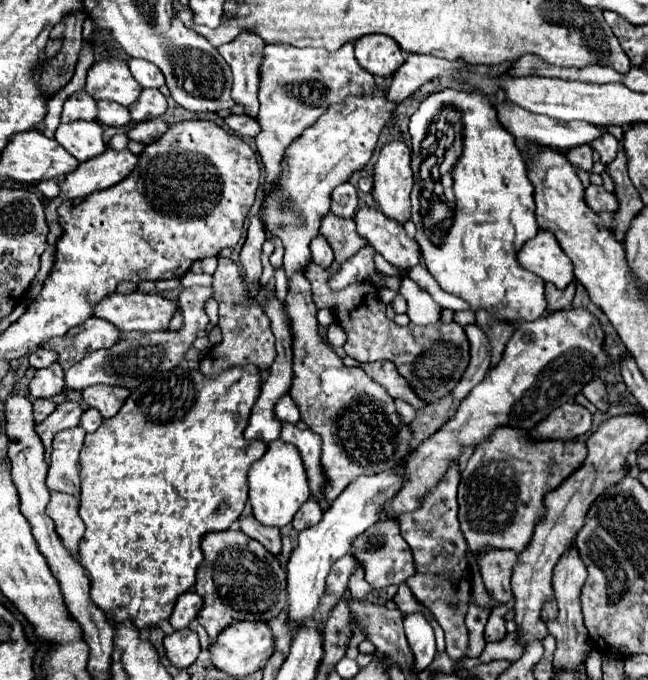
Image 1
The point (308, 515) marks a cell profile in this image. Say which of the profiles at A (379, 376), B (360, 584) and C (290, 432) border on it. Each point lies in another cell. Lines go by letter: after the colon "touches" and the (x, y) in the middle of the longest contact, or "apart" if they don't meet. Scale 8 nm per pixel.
A: apart
B: apart
C: touches (317, 504)

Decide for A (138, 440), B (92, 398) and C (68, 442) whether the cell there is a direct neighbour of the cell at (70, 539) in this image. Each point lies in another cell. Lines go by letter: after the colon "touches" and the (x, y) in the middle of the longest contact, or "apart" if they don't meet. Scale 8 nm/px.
A: touches (83, 523)
B: apart
C: touches (64, 493)

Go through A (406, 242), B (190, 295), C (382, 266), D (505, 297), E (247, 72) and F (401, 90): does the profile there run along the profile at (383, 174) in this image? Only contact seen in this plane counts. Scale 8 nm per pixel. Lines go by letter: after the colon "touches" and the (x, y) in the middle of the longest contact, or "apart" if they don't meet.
A: touches (389, 216)
B: apart
C: apart
D: touches (413, 181)
E: apart
F: apart

